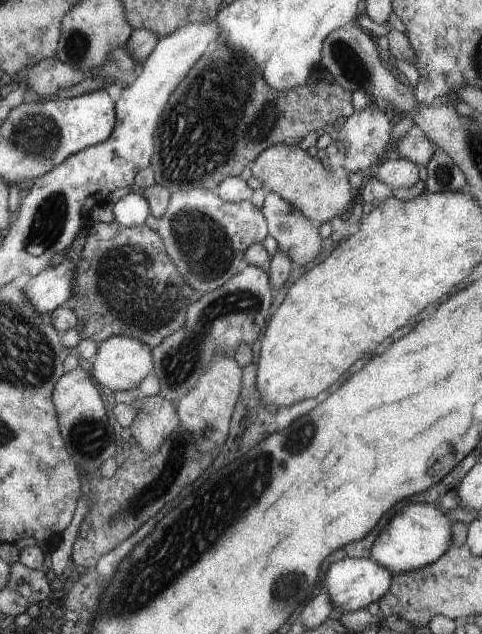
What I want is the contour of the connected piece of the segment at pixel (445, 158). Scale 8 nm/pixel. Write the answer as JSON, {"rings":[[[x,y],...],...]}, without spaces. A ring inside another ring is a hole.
{"rings":[[[440,148],[435,150],[432,159],[425,166],[427,179],[424,190],[429,193],[443,193],[443,191],[461,191],[465,189],[466,179],[457,169],[457,165],[449,159],[449,155]]]}

